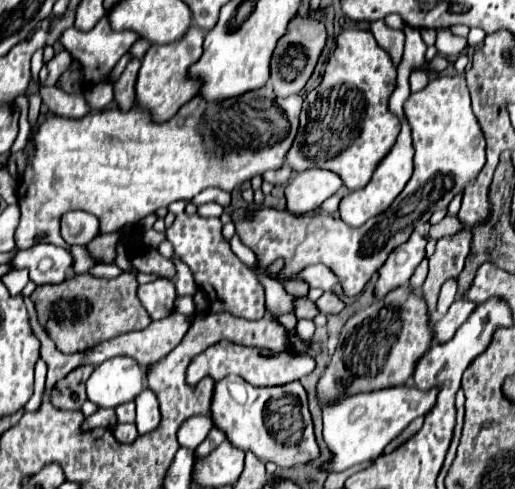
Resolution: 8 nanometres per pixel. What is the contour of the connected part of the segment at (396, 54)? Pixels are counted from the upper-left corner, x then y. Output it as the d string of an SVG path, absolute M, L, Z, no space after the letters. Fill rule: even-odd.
M374 21L374 23L370 23L370 31L372 31L376 43L378 43L386 53L390 53L392 63L398 67L398 63L400 63L400 59L402 59L404 33L386 27L384 21Z

